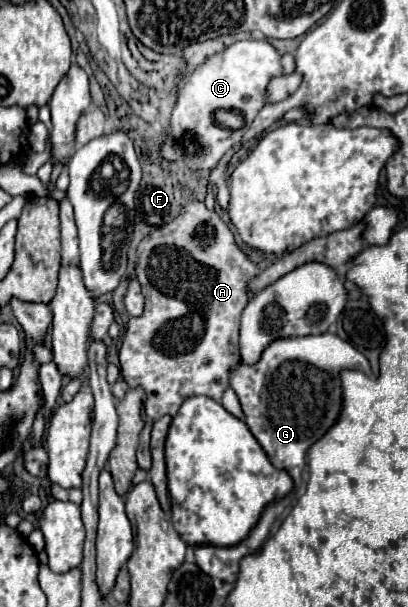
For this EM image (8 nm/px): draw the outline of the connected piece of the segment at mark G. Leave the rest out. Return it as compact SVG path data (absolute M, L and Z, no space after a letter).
M319 334L319 336L303 336L303 338L283 338L273 342L261 360L253 366L239 364L231 372L231 388L239 396L245 422L251 430L251 434L257 438L261 448L267 452L271 464L279 470L285 470L293 482L295 488L301 484L301 472L305 468L305 456L307 450L339 420L341 404L343 404L343 392L341 392L341 378L339 374L343 370L359 370L367 376L371 376L369 360L355 350L349 342L341 340L335 334Z

